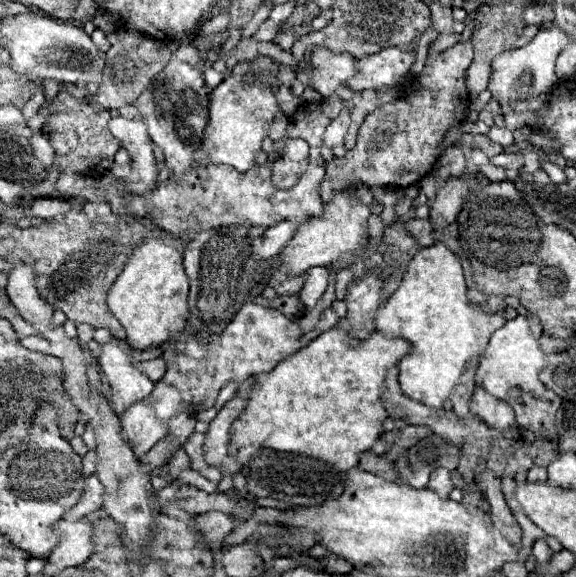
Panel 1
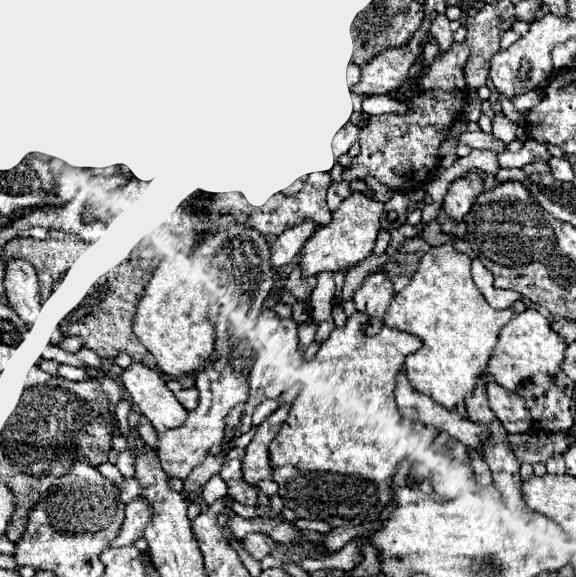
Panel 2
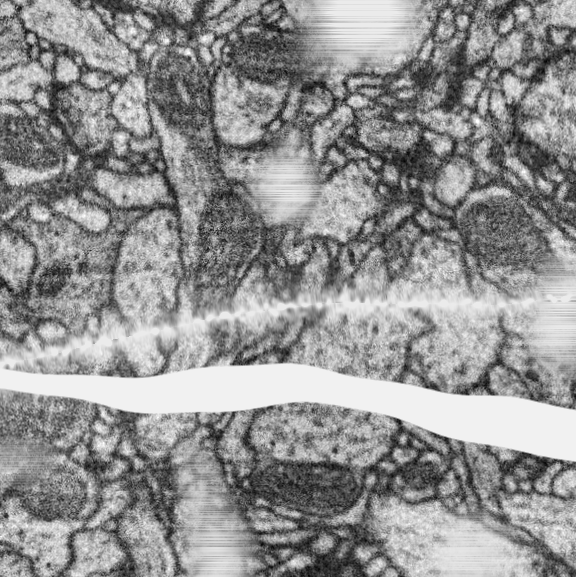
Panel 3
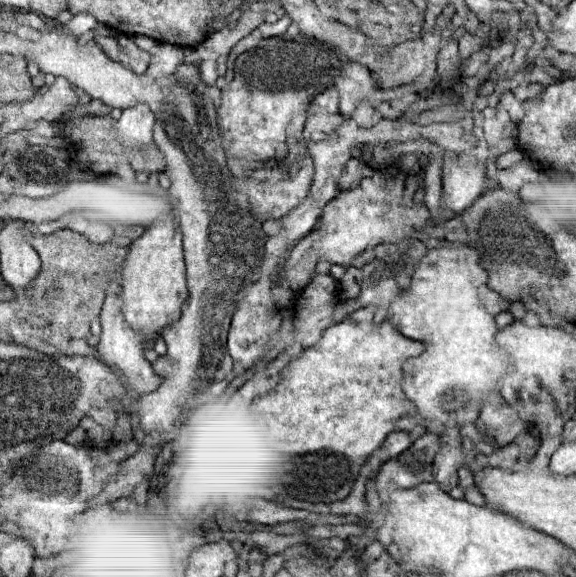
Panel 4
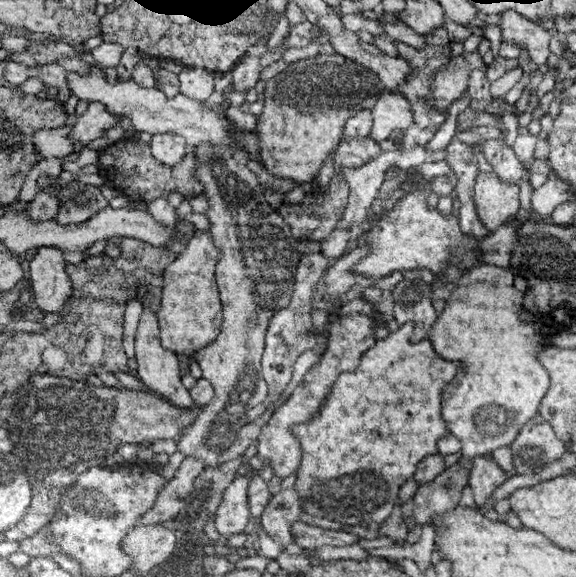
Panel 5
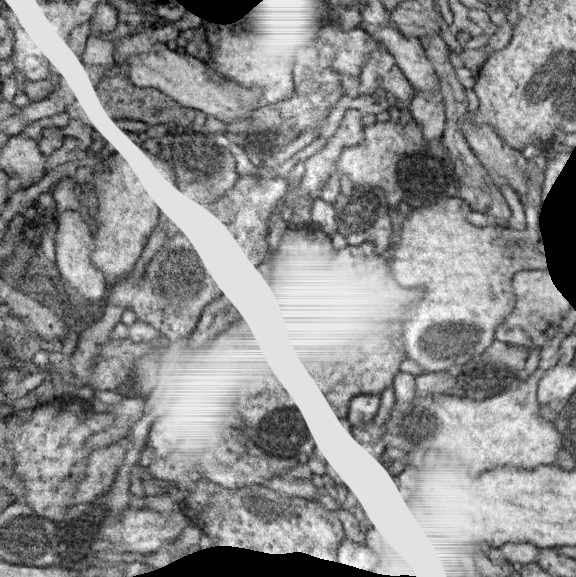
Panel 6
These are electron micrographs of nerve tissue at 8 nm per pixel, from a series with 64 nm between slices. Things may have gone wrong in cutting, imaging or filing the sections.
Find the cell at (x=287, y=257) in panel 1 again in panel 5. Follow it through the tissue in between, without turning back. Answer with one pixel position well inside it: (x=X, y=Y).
(x=411, y=236)

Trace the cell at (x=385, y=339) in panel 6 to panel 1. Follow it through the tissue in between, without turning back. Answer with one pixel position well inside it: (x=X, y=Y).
(x=306, y=423)

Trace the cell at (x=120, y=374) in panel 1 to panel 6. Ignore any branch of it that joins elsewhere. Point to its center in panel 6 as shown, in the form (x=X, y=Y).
(x=75, y=242)

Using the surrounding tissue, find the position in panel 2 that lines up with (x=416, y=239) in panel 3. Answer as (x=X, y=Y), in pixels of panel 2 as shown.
(x=427, y=254)

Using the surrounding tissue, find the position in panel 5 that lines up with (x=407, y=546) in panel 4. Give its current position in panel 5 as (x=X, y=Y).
(x=444, y=568)

